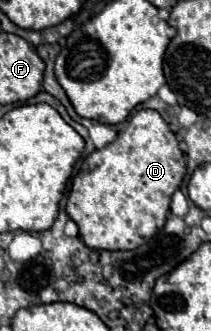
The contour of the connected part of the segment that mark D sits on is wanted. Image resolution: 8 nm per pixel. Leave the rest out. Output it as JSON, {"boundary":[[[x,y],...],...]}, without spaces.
{"boundary":[[[139,110],[129,118],[127,126],[119,132],[115,142],[95,150],[83,160],[79,172],[71,180],[71,192],[65,210],[69,218],[79,226],[79,238],[89,248],[135,250],[163,228],[171,204],[171,194],[179,188],[183,174],[185,156],[179,150],[179,142],[169,130],[167,122],[155,110]]]}

